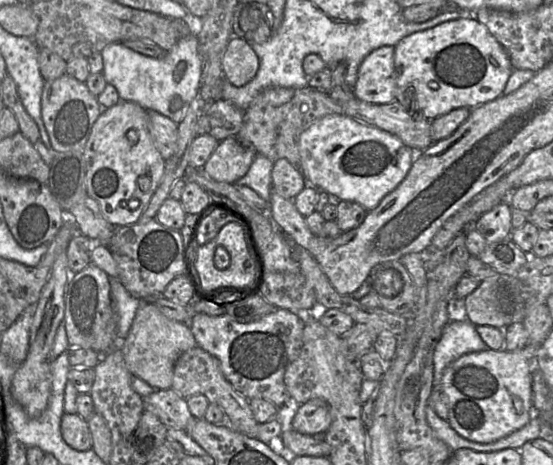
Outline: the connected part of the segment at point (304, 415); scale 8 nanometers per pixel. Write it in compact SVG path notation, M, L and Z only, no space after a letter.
M311 399L294 410L291 427L301 434L313 436L317 433L325 433L331 421L327 402Z

